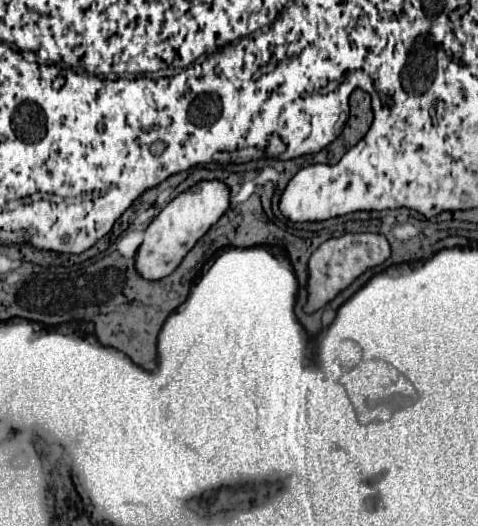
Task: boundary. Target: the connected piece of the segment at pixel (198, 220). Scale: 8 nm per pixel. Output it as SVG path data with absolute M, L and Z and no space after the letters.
M207 180L195 184L191 190L173 198L149 224L145 230L143 244L135 256L135 268L145 276L145 280L161 280L169 276L185 258L185 254L195 246L195 242L225 214L229 208L229 190L219 180Z

